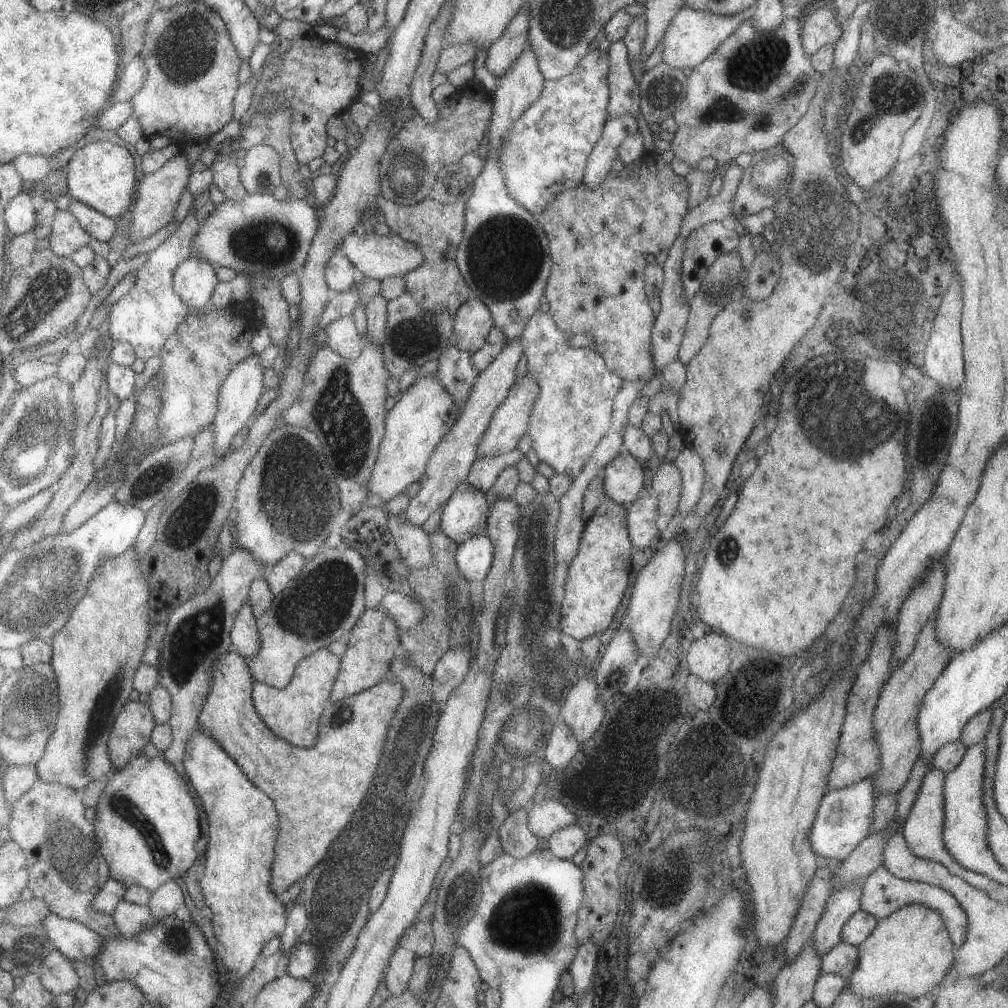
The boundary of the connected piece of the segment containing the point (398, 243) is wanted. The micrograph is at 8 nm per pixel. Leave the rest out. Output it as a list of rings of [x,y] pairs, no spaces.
[[[355,230],[339,240],[337,252],[341,252],[355,266],[357,276],[367,276],[367,278],[373,278],[379,282],[383,278],[399,278],[401,274],[407,274],[409,270],[419,266],[419,260],[421,260],[421,254],[415,250],[415,246],[411,246],[409,242],[405,242],[397,236],[389,236],[389,234],[379,236],[373,232],[357,234]]]

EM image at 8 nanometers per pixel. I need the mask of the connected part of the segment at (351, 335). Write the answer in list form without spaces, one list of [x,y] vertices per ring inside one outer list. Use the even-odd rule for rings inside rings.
[[[351,314],[341,316],[333,322],[329,322],[325,326],[323,342],[327,344],[327,348],[331,348],[333,352],[339,352],[343,358],[353,360],[355,354],[359,352],[359,346],[361,346],[361,336],[355,328],[353,316]]]

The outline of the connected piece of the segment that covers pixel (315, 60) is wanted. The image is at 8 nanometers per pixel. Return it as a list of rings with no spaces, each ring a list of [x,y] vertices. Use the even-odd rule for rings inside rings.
[[[305,36],[289,40],[289,48],[283,54],[277,54],[279,66],[275,74],[265,84],[263,94],[255,104],[251,104],[247,116],[257,114],[275,114],[281,108],[287,108],[291,126],[291,148],[293,158],[307,166],[309,160],[323,156],[327,140],[327,122],[337,116],[345,116],[345,110],[351,102],[357,102],[361,96],[361,78],[365,72],[365,56],[355,52],[339,42],[323,42],[317,36]]]

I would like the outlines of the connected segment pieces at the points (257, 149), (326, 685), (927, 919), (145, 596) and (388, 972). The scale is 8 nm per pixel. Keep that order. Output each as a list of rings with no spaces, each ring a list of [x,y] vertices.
[[[255,144],[243,152],[241,158],[243,166],[239,170],[239,182],[247,194],[273,194],[273,190],[283,182],[281,156],[267,144]]]
[[[323,648],[309,654],[295,666],[291,682],[281,690],[255,682],[251,690],[251,704],[255,708],[255,714],[261,718],[263,726],[267,726],[267,730],[271,730],[275,738],[287,744],[301,748],[313,746],[317,738],[317,724],[319,724],[317,720],[321,718],[323,710],[331,704],[329,694],[339,674],[339,666],[341,666],[341,658],[333,656],[327,648]]]
[[[903,906],[889,914],[887,918],[879,920],[875,930],[857,946],[857,966],[847,978],[847,988],[861,1000],[861,998],[883,998],[891,994],[903,994],[909,998],[925,996],[945,974],[951,962],[955,962],[953,946],[943,930],[941,916],[935,910],[925,906]]]
[[[127,550],[127,554],[99,566],[99,574],[91,582],[91,586],[87,586],[87,594],[75,604],[75,610],[71,610],[63,630],[55,634],[51,644],[51,650],[53,650],[51,670],[59,690],[59,704],[57,704],[55,730],[47,740],[47,746],[41,758],[35,764],[37,782],[59,784],[73,792],[83,792],[87,784],[97,782],[115,770],[107,754],[107,740],[111,736],[115,716],[127,704],[127,698],[133,690],[135,670],[141,664],[143,650],[149,644],[147,604],[149,604],[149,588],[139,574],[139,566],[133,550]]]
[[[397,946],[395,952],[391,954],[389,964],[385,966],[385,974],[383,974],[383,990],[389,990],[391,998],[397,998],[407,990],[415,960],[417,960],[415,954],[401,946]]]

